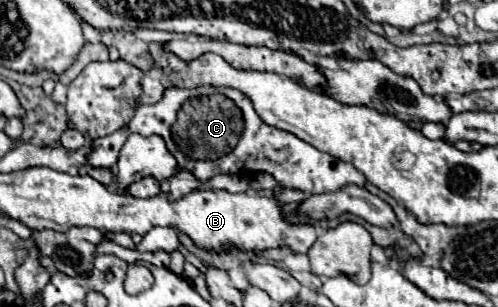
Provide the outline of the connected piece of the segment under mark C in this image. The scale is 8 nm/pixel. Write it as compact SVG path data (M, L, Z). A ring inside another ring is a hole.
M201 85L195 89L167 89L159 103L137 107L129 125L103 139L93 139L85 165L115 169L119 151L131 133L163 137L179 167L193 173L201 183L207 183L221 173L239 175L241 171L267 171L281 185L299 189L305 195L337 191L347 183L361 187L367 183L363 173L359 173L351 163L337 161L333 155L315 149L313 145L301 141L297 135L267 125L255 113L251 99L239 93L239 89L231 87Z

